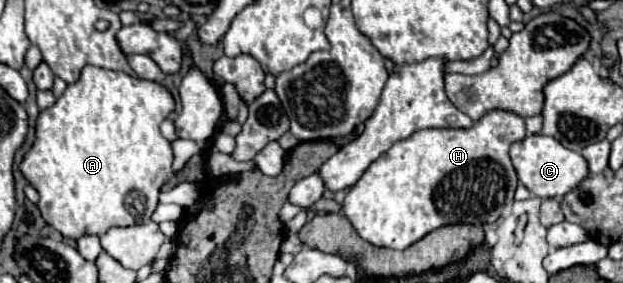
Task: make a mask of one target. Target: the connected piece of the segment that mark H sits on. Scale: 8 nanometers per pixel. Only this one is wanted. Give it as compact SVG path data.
M490 110L468 130L456 128L428 128L416 130L410 138L396 142L384 156L370 164L364 176L350 188L342 210L356 228L356 232L370 244L404 250L418 242L428 232L448 224L476 224L488 226L496 222L506 204L514 200L518 186L516 170L510 162L510 144L526 136L524 118L508 110Z

